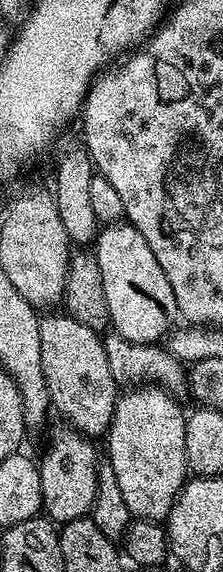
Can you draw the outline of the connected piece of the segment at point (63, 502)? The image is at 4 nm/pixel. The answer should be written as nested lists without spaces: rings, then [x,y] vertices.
[[[70,427],[62,428],[52,435],[51,446],[37,461],[43,496],[42,512],[56,523],[66,523],[90,514],[97,495],[97,471],[101,460],[100,454],[95,454],[96,442],[92,438],[84,437]]]

